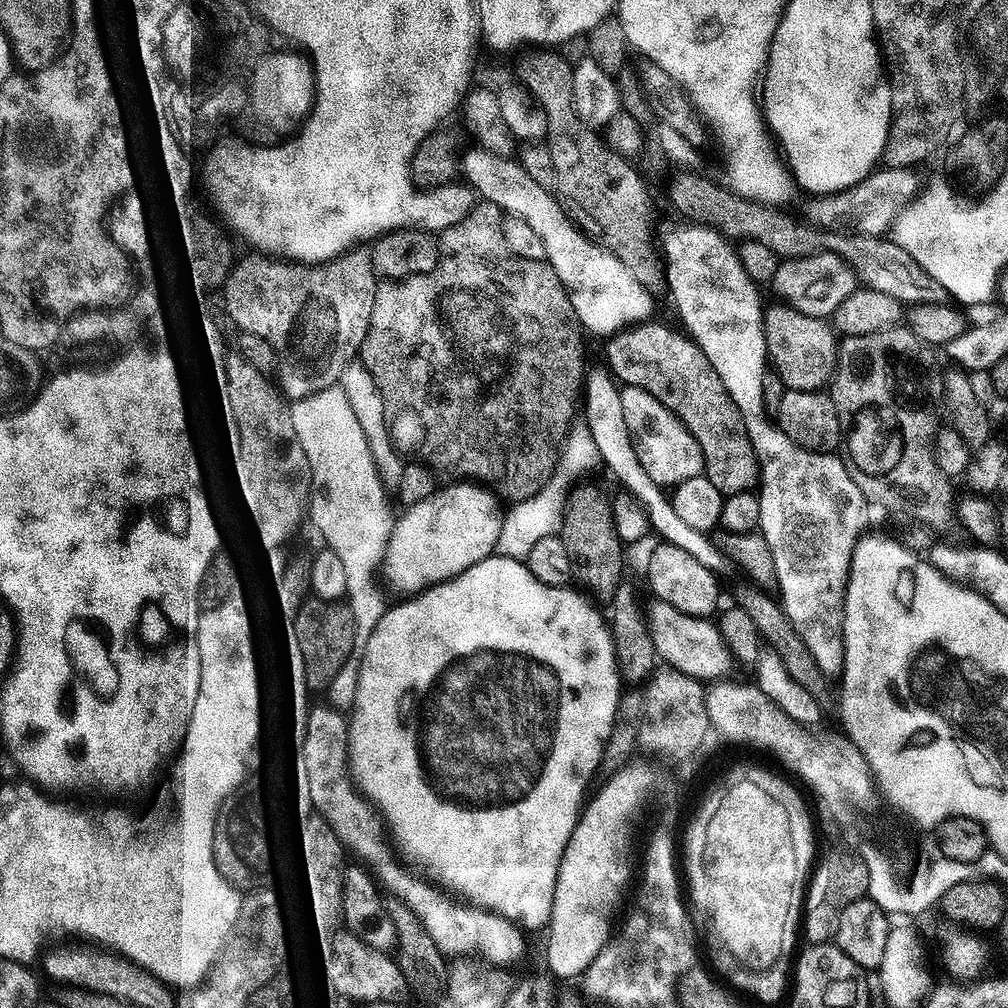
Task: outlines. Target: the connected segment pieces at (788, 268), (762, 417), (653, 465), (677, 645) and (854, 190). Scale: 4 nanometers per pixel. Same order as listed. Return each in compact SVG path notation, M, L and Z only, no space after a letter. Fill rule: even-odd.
M819 251L814 256L799 256L796 260L781 259L770 288L777 292L779 299L789 308L807 316L831 317L842 298L846 298L858 287L856 273L840 256L832 252Z
M688 227L692 228L674 229L664 240L662 256L666 261L666 286L668 284L672 290L676 312L684 323L683 331L696 341L710 366L714 366L718 378L722 378L722 386L726 386L730 398L738 406L750 434L750 442L762 462L758 488L758 531L766 538L774 554L779 603L794 630L804 639L818 670L825 677L839 677L844 670L844 596L848 590L856 543L867 529L864 527L868 524L870 505L864 499L862 490L858 490L858 482L850 478L848 465L839 455L831 456L828 450L800 448L779 427L774 426L763 402L763 376L769 367L770 357L764 337L765 305L760 304L761 289L752 281L750 274L742 270L739 251L716 229Z
M631 386L621 387L620 397L622 414L626 418L628 432L632 435L632 445L636 447L636 453L646 474L650 474L655 484L675 486L686 482L686 478L694 478L705 471L704 454L700 449L700 443L684 421L666 407L659 397L645 388Z
M653 599L651 603L652 605L646 608L648 630L653 638L657 657L667 667L677 668L701 682L713 682L729 675L728 664L733 663L732 654L719 627L711 619L682 614L682 610L674 610L670 602Z
M881 167L844 192L817 195L813 199L816 201L808 208L807 219L821 230L839 230L858 236L884 236L887 228L889 231L893 227L901 206L917 193L916 174L910 168Z

